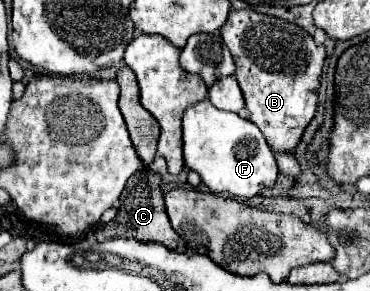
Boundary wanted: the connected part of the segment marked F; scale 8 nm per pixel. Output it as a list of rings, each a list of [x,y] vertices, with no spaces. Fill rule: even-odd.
[[[207,98],[183,112],[183,158],[185,166],[197,172],[203,184],[219,194],[229,192],[239,198],[251,198],[277,180],[277,162],[261,130],[239,114],[215,108]]]

